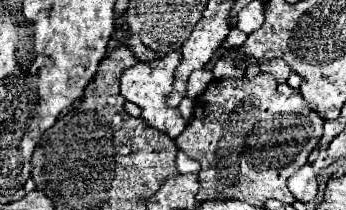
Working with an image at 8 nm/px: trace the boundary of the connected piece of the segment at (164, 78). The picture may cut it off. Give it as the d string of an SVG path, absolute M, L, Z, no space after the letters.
M169 52L161 58L155 58L151 62L137 62L135 66L127 68L121 76L121 94L125 96L125 100L137 104L143 108L143 118L147 120L147 124L151 124L153 128L165 132L171 138L177 138L183 128L187 126L187 122L181 118L177 108L169 108L165 104L165 98L171 94L171 84L173 84L173 72L179 66L181 54L179 52Z

